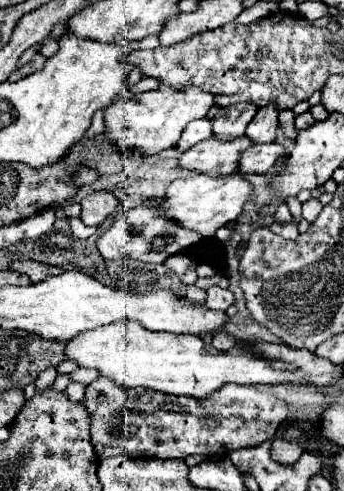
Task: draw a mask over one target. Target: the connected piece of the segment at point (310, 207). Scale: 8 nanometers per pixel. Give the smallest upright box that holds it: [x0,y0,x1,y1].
[302,198,322,223]

